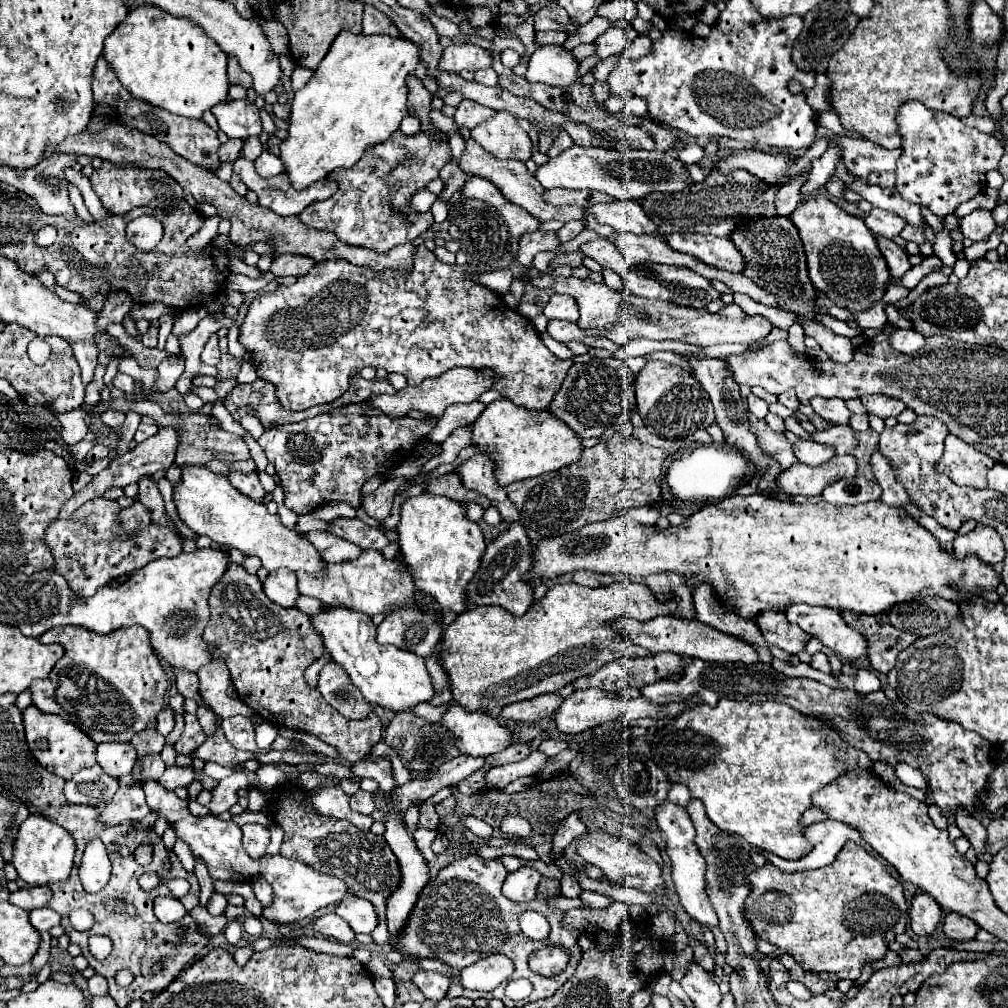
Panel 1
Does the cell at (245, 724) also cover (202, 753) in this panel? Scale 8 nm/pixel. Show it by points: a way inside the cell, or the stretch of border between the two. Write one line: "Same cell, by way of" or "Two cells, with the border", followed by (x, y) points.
Two cells, with the border (219, 726), (223, 729), (226, 741), (229, 741), (230, 745), (233, 745), (234, 747), (236, 747), (236, 749), (241, 749), (253, 753)

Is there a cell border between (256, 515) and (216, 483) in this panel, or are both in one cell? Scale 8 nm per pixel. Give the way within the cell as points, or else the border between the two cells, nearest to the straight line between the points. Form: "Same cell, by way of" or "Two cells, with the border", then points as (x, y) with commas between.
Same cell, by way of (232, 509)

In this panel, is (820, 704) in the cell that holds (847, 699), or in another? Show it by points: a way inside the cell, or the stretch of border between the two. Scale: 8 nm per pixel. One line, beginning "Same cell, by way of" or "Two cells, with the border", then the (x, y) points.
Same cell, by way of (833, 699)

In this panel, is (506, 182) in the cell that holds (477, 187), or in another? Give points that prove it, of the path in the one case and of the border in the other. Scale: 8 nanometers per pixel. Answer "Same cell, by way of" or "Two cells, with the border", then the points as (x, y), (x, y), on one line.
Two cells, with the border (470, 177), (485, 178), (486, 181), (492, 182), (501, 191), (502, 197), (505, 197), (506, 201), (520, 206), (541, 222)

